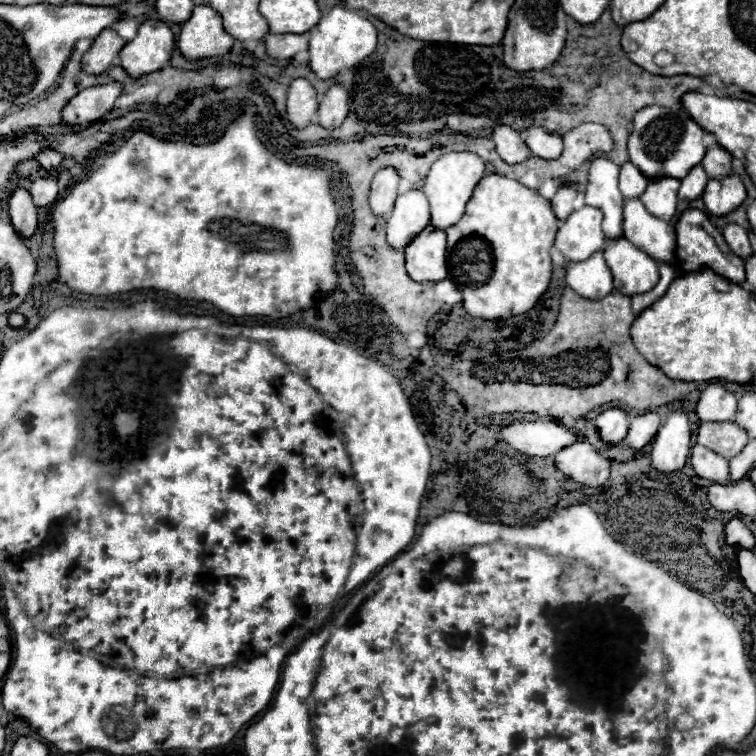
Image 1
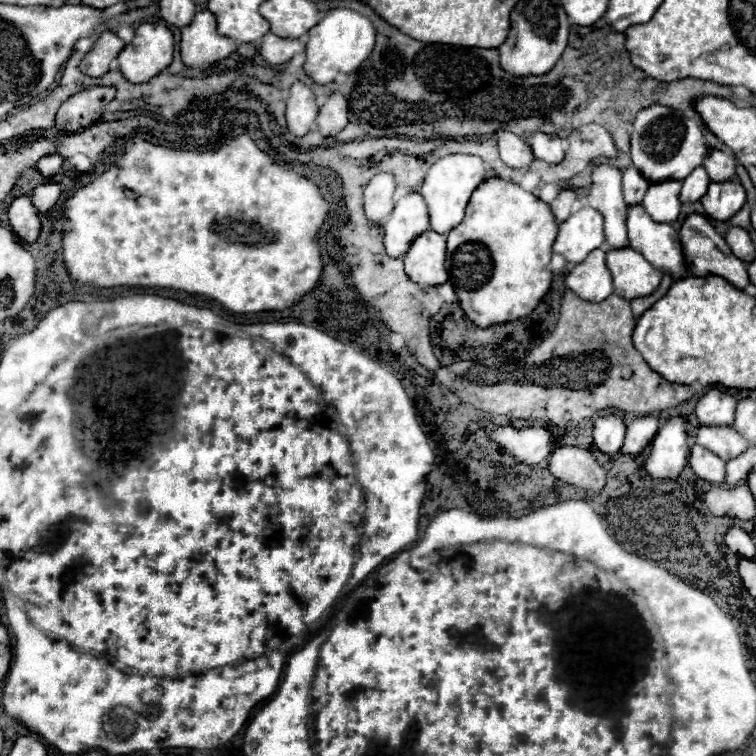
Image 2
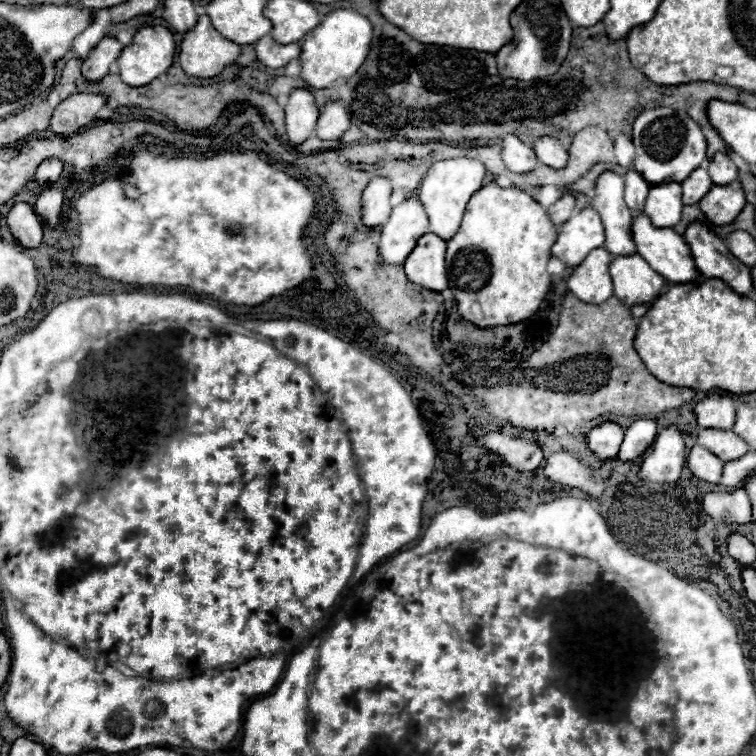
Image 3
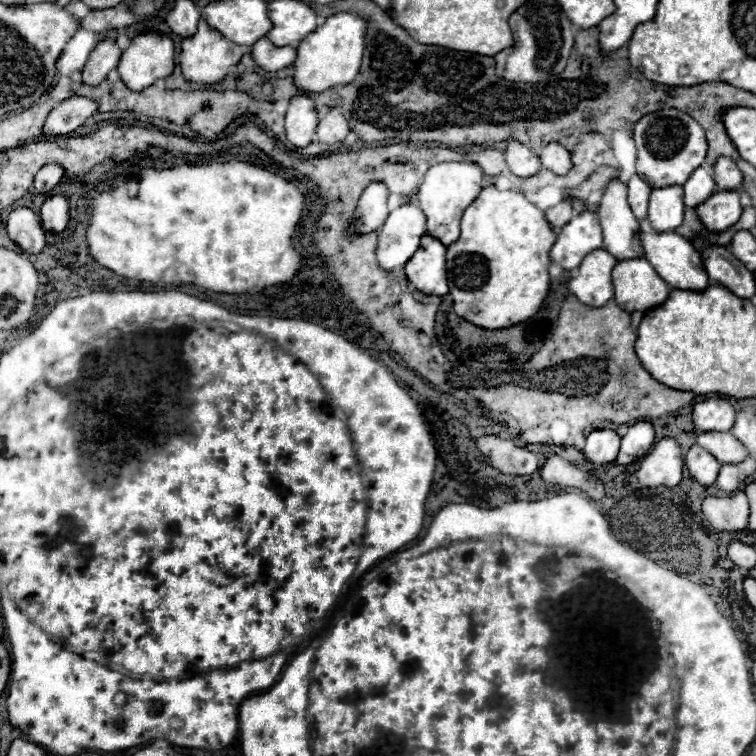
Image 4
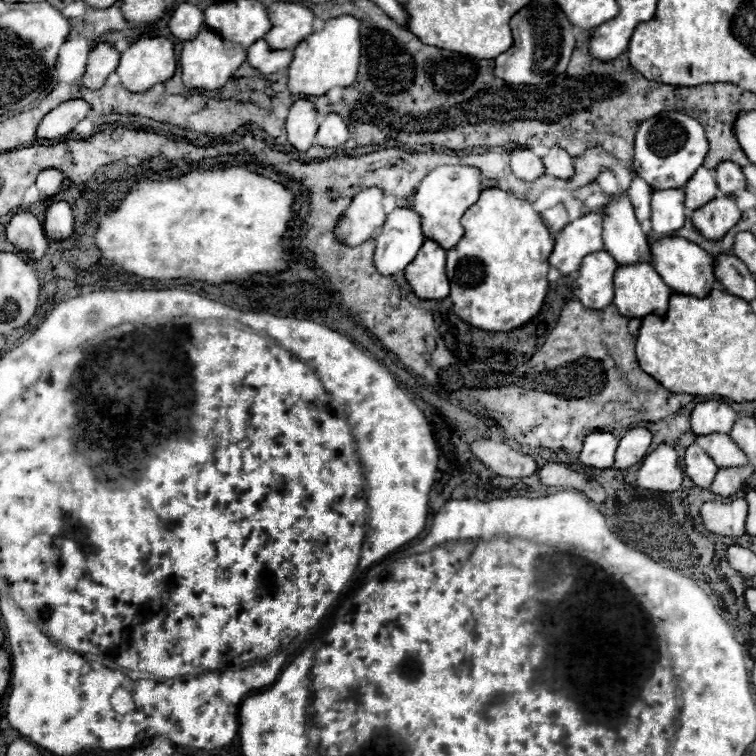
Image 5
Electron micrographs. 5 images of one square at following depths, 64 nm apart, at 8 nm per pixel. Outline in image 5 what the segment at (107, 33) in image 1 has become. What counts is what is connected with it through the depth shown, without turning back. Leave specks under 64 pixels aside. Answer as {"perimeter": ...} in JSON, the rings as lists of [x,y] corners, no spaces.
{"perimeter":[[[104,42],[96,44],[96,48],[88,54],[84,86],[90,90],[102,88],[106,78],[118,68],[118,62],[120,62],[120,54],[112,46],[108,46]]]}

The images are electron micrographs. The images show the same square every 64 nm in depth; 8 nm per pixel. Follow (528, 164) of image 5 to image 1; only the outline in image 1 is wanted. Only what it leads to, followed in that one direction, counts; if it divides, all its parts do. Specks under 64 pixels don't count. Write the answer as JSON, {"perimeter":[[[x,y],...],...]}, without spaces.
{"perimeter":[[[496,126],[492,140],[496,144],[500,158],[506,164],[522,164],[532,156],[532,152],[526,146],[526,142],[522,140],[522,136],[518,132],[514,132],[510,126]]]}

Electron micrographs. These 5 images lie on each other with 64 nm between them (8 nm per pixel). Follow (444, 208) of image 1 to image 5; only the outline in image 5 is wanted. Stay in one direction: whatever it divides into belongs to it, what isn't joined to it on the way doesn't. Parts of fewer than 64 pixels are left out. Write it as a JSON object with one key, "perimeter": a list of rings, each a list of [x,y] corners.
{"perimeter":[[[438,166],[426,174],[426,178],[420,182],[418,190],[414,192],[414,212],[420,216],[422,234],[438,244],[442,248],[450,250],[454,248],[460,238],[464,236],[464,228],[460,224],[464,212],[476,204],[480,196],[480,172],[470,166]]]}

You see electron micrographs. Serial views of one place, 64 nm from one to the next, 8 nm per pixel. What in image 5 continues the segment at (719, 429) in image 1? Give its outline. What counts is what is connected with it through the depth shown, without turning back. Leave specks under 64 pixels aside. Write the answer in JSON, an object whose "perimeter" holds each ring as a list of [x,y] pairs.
{"perimeter":[[[708,434],[708,436],[698,436],[696,444],[712,456],[714,464],[718,468],[738,468],[746,466],[748,458],[742,454],[742,450],[730,440],[728,434]]]}

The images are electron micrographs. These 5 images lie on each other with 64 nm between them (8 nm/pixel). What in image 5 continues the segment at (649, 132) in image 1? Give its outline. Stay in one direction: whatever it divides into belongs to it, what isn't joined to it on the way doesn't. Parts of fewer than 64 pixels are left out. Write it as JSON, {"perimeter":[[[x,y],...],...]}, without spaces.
{"perimeter":[[[662,112],[640,124],[634,140],[634,172],[646,180],[652,190],[682,188],[702,166],[708,152],[708,140],[702,126],[680,112]]]}

